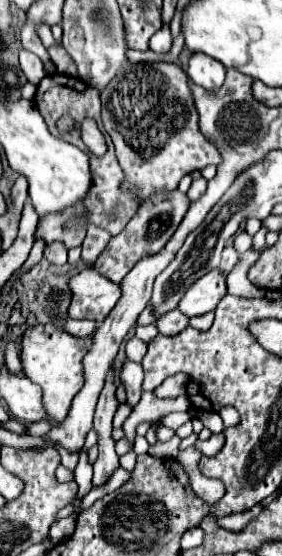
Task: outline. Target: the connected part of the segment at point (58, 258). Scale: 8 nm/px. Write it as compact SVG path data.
M53 241L45 247L45 257L55 265L63 265L67 263L67 247L61 241Z

